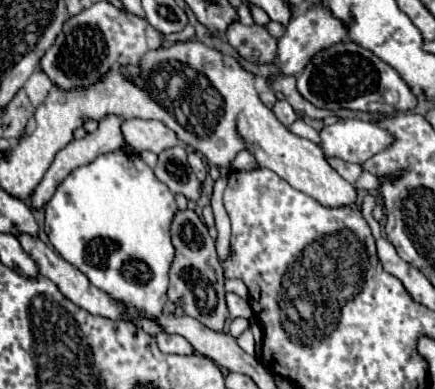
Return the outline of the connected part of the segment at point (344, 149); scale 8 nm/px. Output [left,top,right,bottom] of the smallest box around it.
[321,121,395,165]

